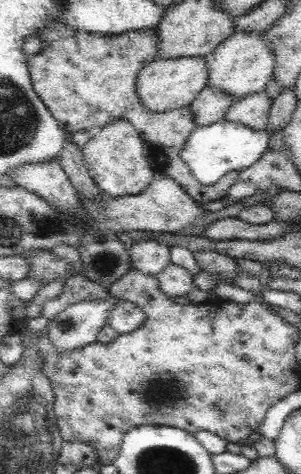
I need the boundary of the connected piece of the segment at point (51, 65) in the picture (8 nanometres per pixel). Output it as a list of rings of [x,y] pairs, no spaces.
[[[54,21],[54,25],[40,27],[36,38],[42,42],[42,49],[26,59],[31,85],[62,130],[70,135],[79,131],[93,134],[110,121],[123,117],[139,131],[140,138],[154,157],[156,169],[175,179],[190,198],[198,204],[224,198],[228,187],[236,181],[238,172],[225,173],[219,183],[204,186],[179,156],[192,130],[196,129],[191,109],[182,107],[176,111],[150,112],[143,107],[137,95],[137,76],[142,67],[159,55],[156,28],[106,35],[80,31],[67,27],[61,21]]]

